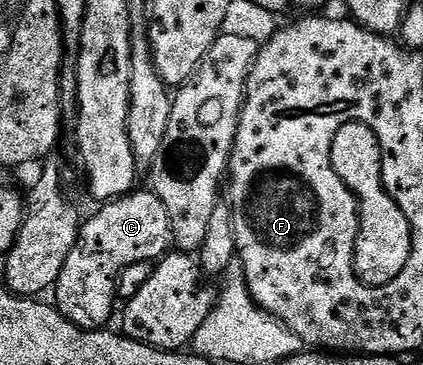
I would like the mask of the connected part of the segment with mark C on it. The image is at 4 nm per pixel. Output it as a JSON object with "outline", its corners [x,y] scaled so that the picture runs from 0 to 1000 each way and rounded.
{"outline":[[[310,523],[274,551],[253,551],[234,570],[241,573],[234,584],[206,592],[196,603],[194,630],[184,636],[180,677],[170,677],[161,710],[151,715],[151,742],[142,742],[142,764],[123,795],[123,825],[163,879],[180,885],[180,896],[251,901],[270,858],[270,825],[281,822],[279,767],[288,745],[312,732],[312,721],[364,721],[404,690],[411,647],[407,611],[397,600],[397,567],[388,567],[388,556],[378,556],[359,523],[326,526]]]}

